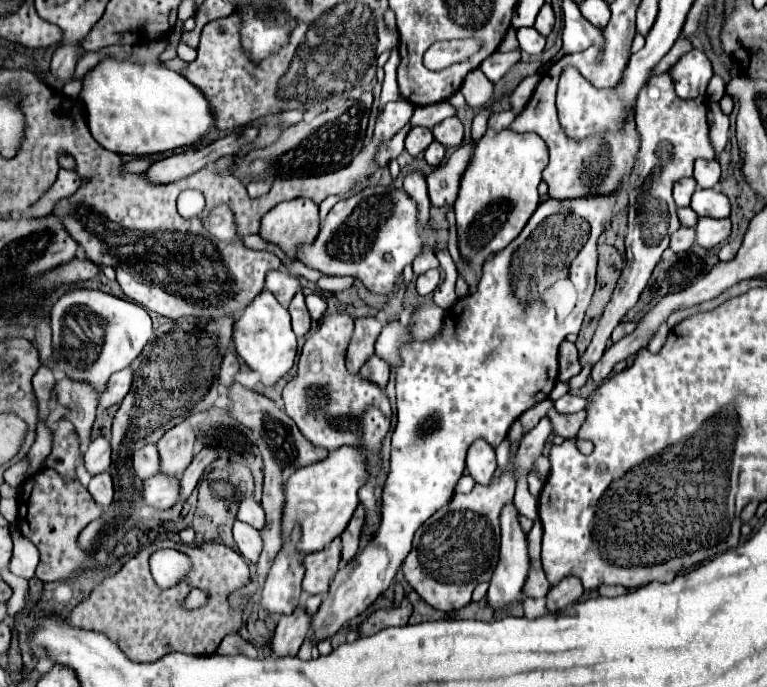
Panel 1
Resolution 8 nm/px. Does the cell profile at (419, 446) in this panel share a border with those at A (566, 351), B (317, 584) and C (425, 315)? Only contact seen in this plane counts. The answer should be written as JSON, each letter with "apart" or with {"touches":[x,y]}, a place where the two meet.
{"A":{"touches":[557,358]},"B":{"touches":[331,579]},"C":{"touches":[436,336]}}

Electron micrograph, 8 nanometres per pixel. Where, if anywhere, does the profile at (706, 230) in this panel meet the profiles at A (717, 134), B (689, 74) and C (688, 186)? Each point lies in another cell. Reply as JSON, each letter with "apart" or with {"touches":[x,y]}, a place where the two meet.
{"A":"apart","B":"apart","C":"apart"}

